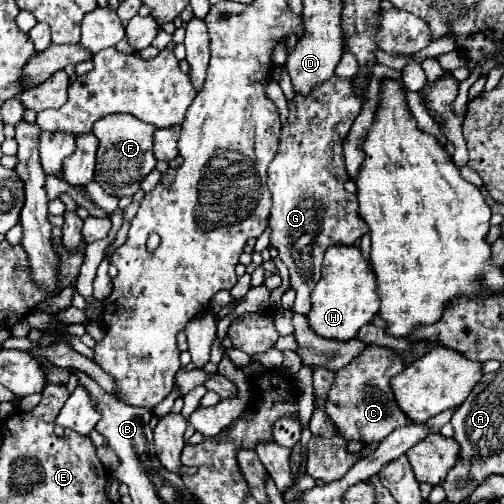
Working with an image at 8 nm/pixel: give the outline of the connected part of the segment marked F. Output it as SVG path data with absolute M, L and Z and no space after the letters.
M110 114L96 122L94 134L100 140L98 156L96 156L96 176L94 180L102 186L102 190L110 196L132 196L138 192L140 182L154 170L156 158L152 154L152 136L154 126L140 122L134 116L126 114Z

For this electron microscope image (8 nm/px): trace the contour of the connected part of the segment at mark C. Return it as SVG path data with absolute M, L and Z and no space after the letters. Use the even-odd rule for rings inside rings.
M370 344L348 366L336 372L326 400L326 414L348 440L362 440L366 444L380 442L392 430L410 424L410 420L398 408L390 390L390 378L396 376L400 370L404 370L404 360L400 360L394 350Z

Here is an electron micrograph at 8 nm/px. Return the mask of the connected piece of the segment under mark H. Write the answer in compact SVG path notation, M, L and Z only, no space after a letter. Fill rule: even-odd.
M330 246L324 264L322 264L322 278L314 286L310 294L312 308L306 314L308 326L322 338L348 342L356 338L358 330L372 322L378 314L380 298L376 292L376 276L370 264L364 260L358 246Z

